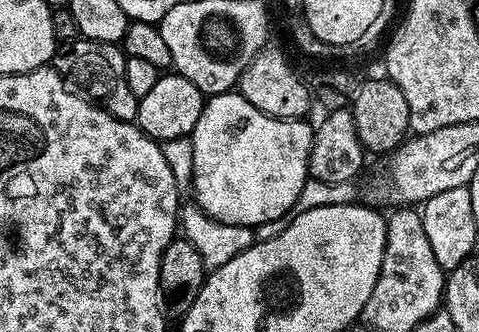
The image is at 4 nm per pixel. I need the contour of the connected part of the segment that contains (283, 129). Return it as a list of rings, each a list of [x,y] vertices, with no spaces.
[[[236,90],[208,96],[205,114],[199,117],[191,136],[195,153],[192,198],[212,219],[227,225],[256,229],[265,223],[276,224],[277,219],[284,220],[294,210],[300,191],[310,178],[308,161],[314,128],[309,121],[271,117],[255,109],[255,105],[251,105],[251,101],[247,101]]]

